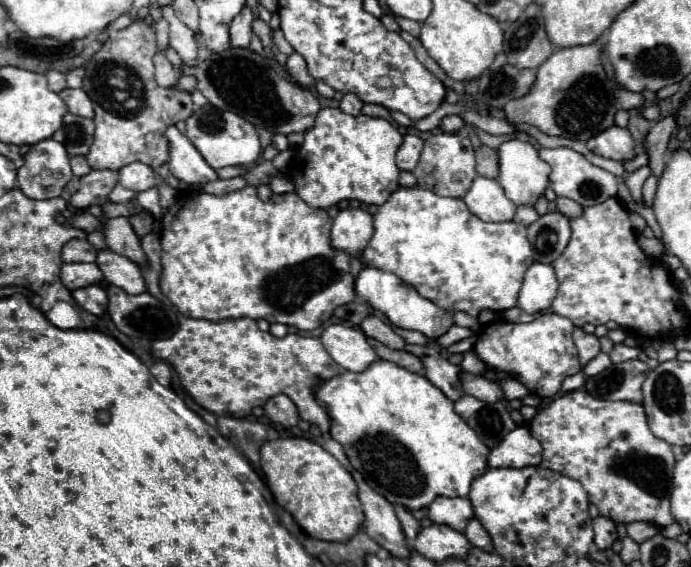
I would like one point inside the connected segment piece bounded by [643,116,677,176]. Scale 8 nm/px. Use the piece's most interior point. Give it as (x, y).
(655, 143)

